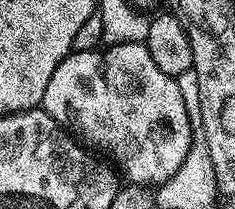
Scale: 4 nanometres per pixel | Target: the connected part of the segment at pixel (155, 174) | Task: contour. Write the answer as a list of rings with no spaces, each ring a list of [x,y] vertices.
[[[141,42],[101,49],[78,48],[67,54],[44,88],[41,109],[60,125],[77,131],[91,147],[99,146],[124,178],[126,173],[127,183],[157,187],[184,164],[192,145],[192,129],[178,80],[156,68],[149,48]]]

